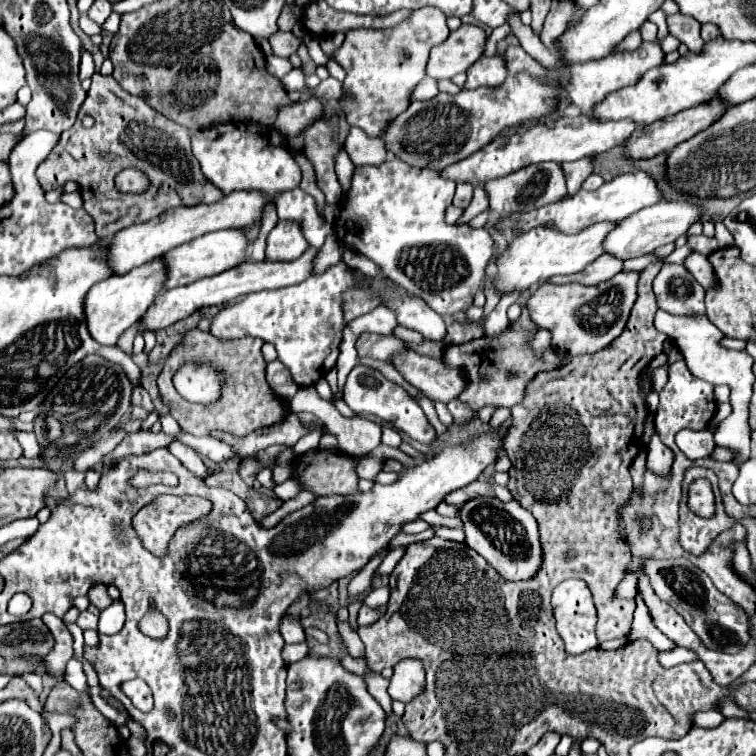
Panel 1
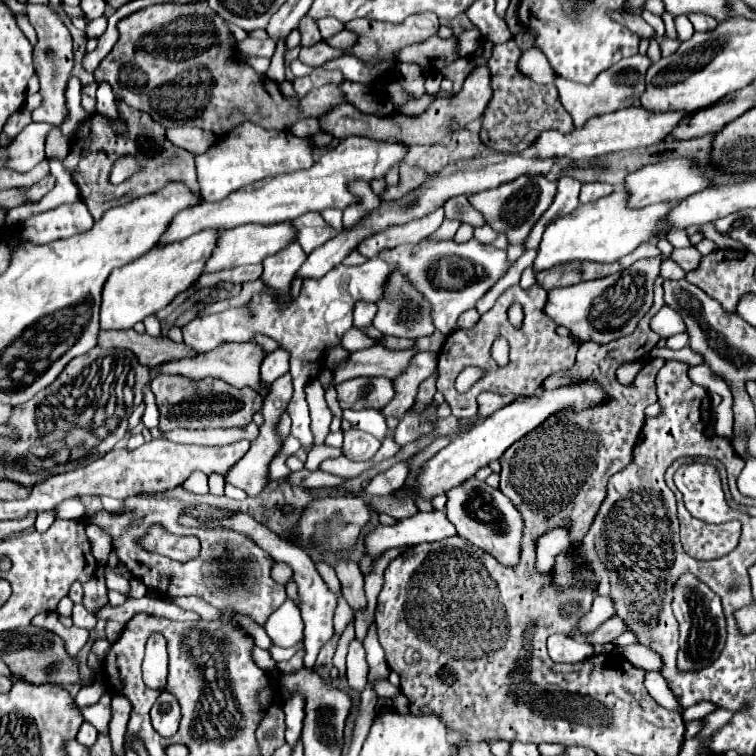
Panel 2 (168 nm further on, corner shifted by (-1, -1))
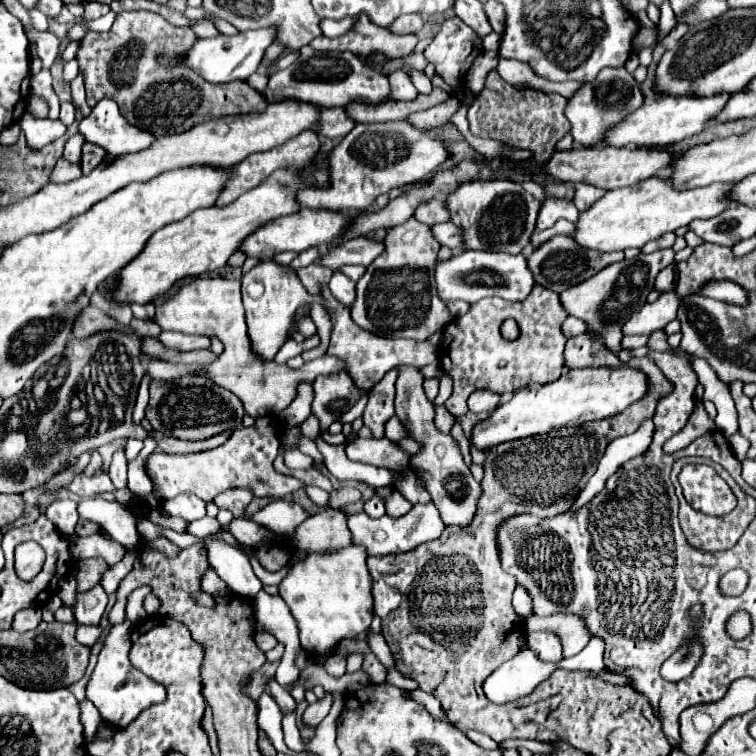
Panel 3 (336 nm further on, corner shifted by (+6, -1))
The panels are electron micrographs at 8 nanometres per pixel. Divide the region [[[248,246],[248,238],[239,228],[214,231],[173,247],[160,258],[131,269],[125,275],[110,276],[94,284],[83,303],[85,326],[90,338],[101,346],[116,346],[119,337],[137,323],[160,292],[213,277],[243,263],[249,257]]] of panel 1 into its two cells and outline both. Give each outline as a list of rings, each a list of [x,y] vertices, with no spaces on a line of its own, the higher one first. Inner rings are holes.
[[[237,228],[207,233],[188,243],[173,247],[159,258],[165,271],[163,290],[189,285],[205,277],[213,277],[243,263],[249,257],[248,246],[249,241],[245,232]]]
[[[157,258],[141,267],[131,269],[125,275],[110,276],[94,284],[85,295],[83,303],[85,326],[90,338],[101,346],[116,346],[124,331],[137,323],[154,298],[163,292],[164,281],[165,271]]]

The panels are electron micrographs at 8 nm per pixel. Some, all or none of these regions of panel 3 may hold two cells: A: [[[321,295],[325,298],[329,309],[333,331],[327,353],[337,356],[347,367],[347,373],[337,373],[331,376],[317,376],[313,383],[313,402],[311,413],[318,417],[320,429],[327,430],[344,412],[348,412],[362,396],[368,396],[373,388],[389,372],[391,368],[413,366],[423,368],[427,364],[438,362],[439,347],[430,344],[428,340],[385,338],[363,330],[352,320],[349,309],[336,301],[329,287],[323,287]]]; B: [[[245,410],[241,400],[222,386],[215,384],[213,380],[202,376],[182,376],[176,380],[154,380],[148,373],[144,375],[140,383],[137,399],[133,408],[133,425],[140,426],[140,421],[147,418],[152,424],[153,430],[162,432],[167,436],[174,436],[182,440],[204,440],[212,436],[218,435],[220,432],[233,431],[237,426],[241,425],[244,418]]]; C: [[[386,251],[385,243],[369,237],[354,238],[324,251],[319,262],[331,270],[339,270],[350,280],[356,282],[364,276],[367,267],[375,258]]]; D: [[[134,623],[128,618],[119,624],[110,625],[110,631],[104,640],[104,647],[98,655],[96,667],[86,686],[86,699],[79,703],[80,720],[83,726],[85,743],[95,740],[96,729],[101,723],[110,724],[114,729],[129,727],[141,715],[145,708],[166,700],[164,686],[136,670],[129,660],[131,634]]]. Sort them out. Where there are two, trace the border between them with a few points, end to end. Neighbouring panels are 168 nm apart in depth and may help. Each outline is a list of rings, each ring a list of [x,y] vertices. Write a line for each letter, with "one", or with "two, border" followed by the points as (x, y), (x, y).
A: two, border (348, 373), (350, 378), (362, 390), (368, 391)
B: two, border (152, 379), (148, 384), (148, 402), (144, 411), (145, 416)
C: two, border (366, 267), (359, 264), (345, 264), (338, 269)
D: two, border (86, 699), (98, 710), (103, 722)

